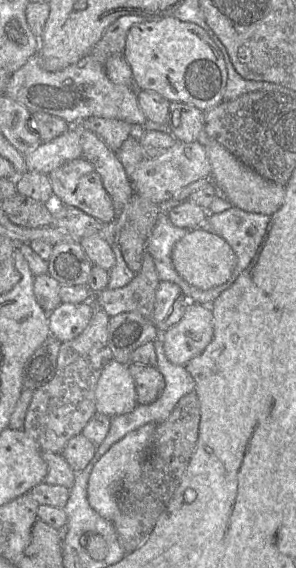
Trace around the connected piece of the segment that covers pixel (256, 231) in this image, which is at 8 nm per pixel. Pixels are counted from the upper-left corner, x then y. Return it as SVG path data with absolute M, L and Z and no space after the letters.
M237 206L209 213L197 228L222 237L237 256L236 267L227 282L237 276L251 263L263 243L271 216L245 211Z

